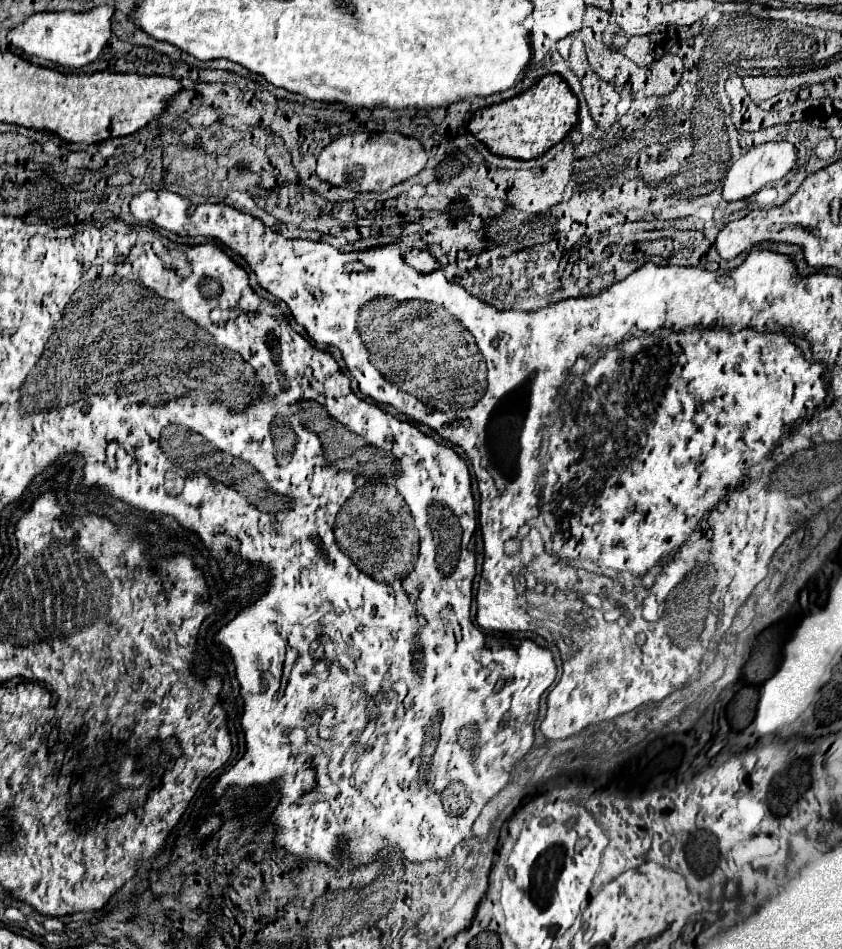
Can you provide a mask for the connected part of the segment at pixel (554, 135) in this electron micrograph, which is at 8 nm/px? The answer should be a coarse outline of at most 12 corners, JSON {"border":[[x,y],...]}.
{"border":[[558,75],[476,111],[468,131],[492,153],[538,159],[578,127]]}

